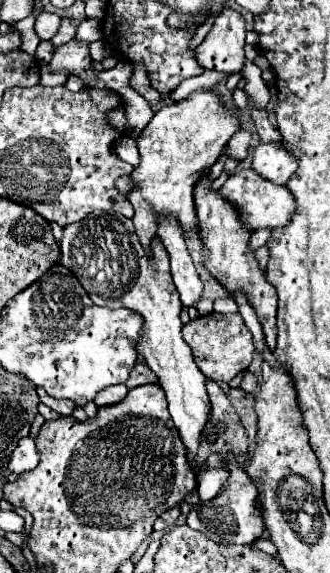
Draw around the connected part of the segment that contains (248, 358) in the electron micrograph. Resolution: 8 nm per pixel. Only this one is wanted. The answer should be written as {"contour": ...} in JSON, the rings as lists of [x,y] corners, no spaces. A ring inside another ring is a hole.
{"contour":[[[208,313],[208,315],[202,315],[202,317],[186,323],[182,327],[182,335],[184,335],[184,341],[192,347],[192,355],[194,355],[196,365],[212,381],[228,383],[240,371],[248,369],[252,363],[252,355],[254,355],[256,347],[252,341],[252,333],[246,327],[240,313],[230,313],[230,315]]]}

